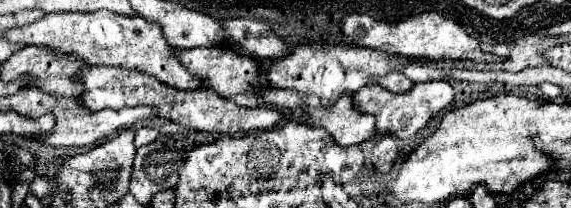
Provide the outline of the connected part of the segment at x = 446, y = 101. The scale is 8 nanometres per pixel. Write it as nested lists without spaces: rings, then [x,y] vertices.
[[[428,81],[428,83],[414,83],[412,89],[404,93],[390,93],[380,85],[366,85],[354,93],[356,109],[370,113],[376,117],[378,133],[394,133],[398,139],[408,139],[420,129],[426,127],[428,119],[436,113],[444,111],[454,101],[454,89],[448,81]]]

